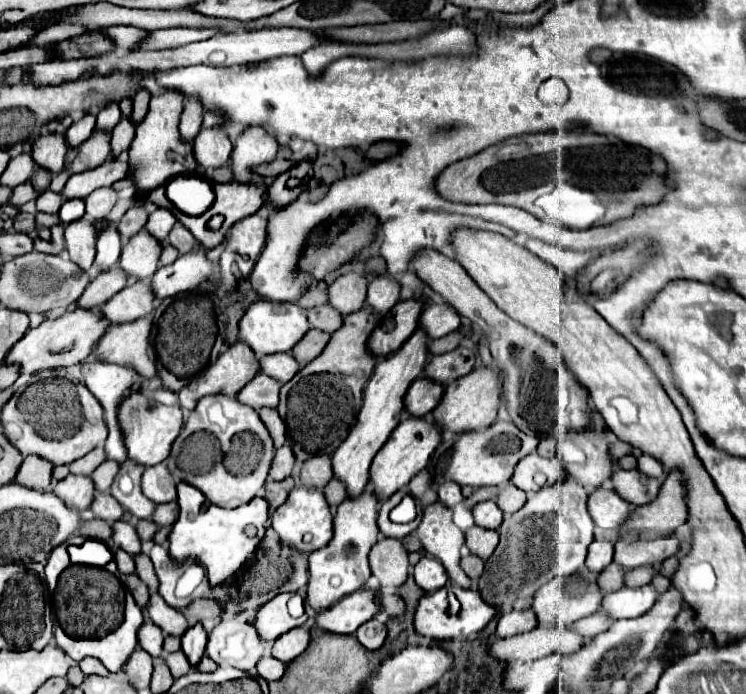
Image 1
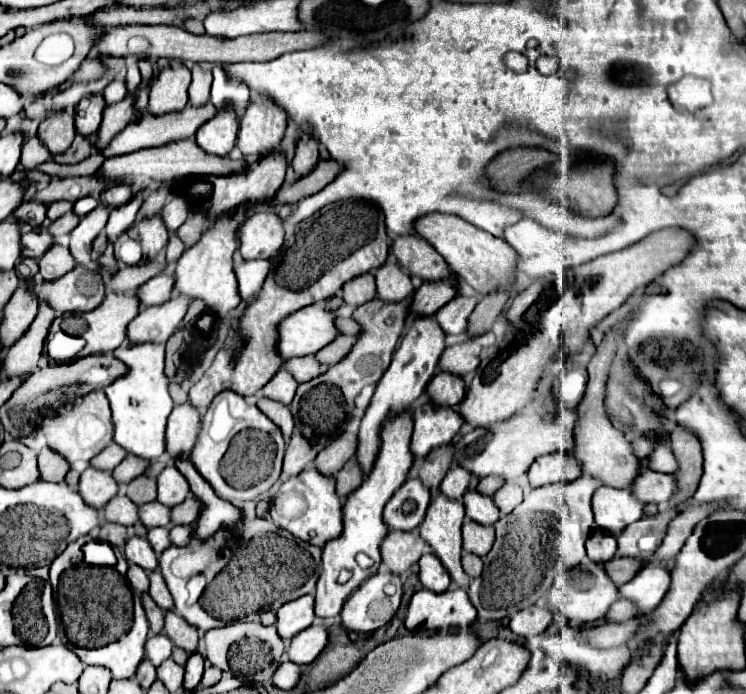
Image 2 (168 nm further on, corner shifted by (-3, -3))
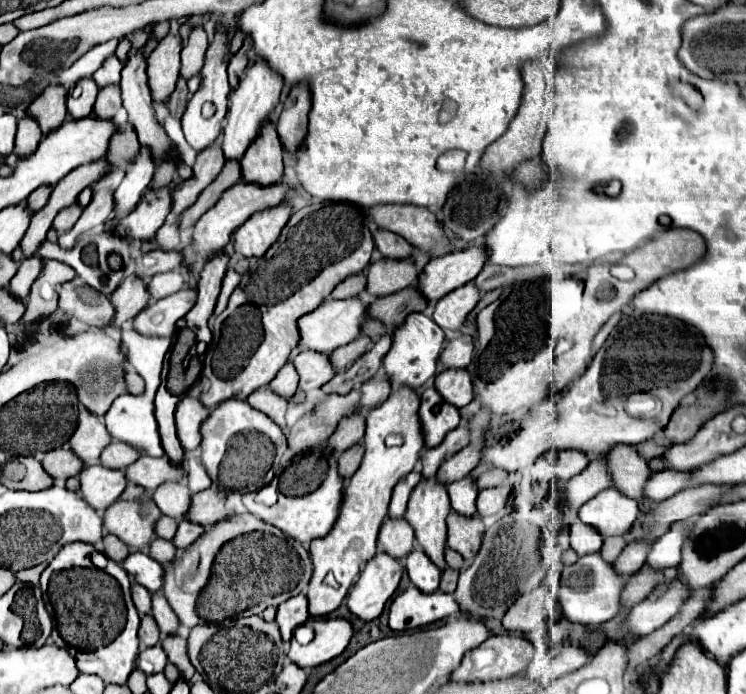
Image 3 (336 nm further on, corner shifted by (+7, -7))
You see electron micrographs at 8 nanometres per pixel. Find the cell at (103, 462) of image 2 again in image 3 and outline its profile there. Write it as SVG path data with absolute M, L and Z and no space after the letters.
M112 441L100 455L100 465L108 467L108 469L124 469L130 463L134 463L140 457L140 451L120 443L120 441Z

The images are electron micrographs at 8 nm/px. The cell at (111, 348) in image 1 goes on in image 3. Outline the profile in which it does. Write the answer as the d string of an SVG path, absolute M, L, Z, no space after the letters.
M180 289L174 295L168 295L152 305L148 305L134 319L134 329L142 335L160 335L172 337L176 329L176 321L182 319L196 303L194 289Z

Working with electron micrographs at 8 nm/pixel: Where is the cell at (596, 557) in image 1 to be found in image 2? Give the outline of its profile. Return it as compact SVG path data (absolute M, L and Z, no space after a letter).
M594 529L594 533L586 541L586 553L592 561L608 561L616 553L616 539L602 529Z

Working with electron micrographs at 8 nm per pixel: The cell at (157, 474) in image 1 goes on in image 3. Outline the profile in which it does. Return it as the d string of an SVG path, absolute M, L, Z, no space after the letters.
M168 481L154 489L152 499L160 507L162 515L182 521L184 513L188 511L188 505L190 505L190 491L188 491L186 483L182 483L182 481L176 481L176 483Z

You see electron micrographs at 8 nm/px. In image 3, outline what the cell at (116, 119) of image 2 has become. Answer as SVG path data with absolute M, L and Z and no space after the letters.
M104 87L98 93L98 99L94 103L94 115L98 119L114 119L116 111L122 107L120 89L118 87Z

